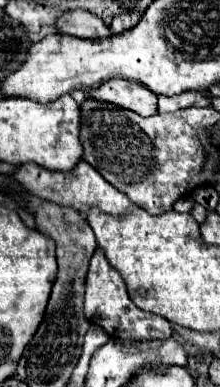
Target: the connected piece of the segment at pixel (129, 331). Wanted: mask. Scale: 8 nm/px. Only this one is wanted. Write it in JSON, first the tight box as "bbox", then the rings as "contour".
{"bbox":[85,247,173,341],"contour":[[[97,247],[97,251],[91,257],[89,273],[85,281],[85,315],[91,323],[103,327],[109,337],[117,337],[123,341],[151,341],[151,339],[167,339],[173,335],[171,323],[155,313],[147,313],[133,305],[133,301],[127,295],[125,281],[121,275],[109,265],[105,259],[103,249]]]}

